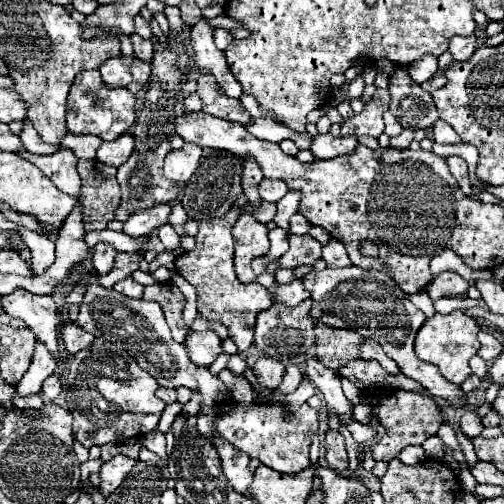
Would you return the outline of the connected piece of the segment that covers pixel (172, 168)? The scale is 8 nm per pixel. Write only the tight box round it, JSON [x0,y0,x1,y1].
[165,143,201,183]

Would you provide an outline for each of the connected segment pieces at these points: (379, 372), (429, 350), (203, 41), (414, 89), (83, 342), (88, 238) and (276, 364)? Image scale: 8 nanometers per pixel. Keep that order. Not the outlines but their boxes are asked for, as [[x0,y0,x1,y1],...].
[[337,359,429,395],[415,311,481,385],[191,17,243,97],[389,67,439,129],[61,323,95,353],[83,231,149,251],[253,357,285,389]]

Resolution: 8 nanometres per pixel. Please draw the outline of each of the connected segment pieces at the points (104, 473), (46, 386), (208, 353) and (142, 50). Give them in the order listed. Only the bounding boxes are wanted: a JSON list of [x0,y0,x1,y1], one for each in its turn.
[[99,455,137,495],[43,375,63,399],[185,331,223,367],[131,33,153,61]]

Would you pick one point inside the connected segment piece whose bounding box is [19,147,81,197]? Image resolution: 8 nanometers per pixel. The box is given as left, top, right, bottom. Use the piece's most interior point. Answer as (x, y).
(60, 167)

